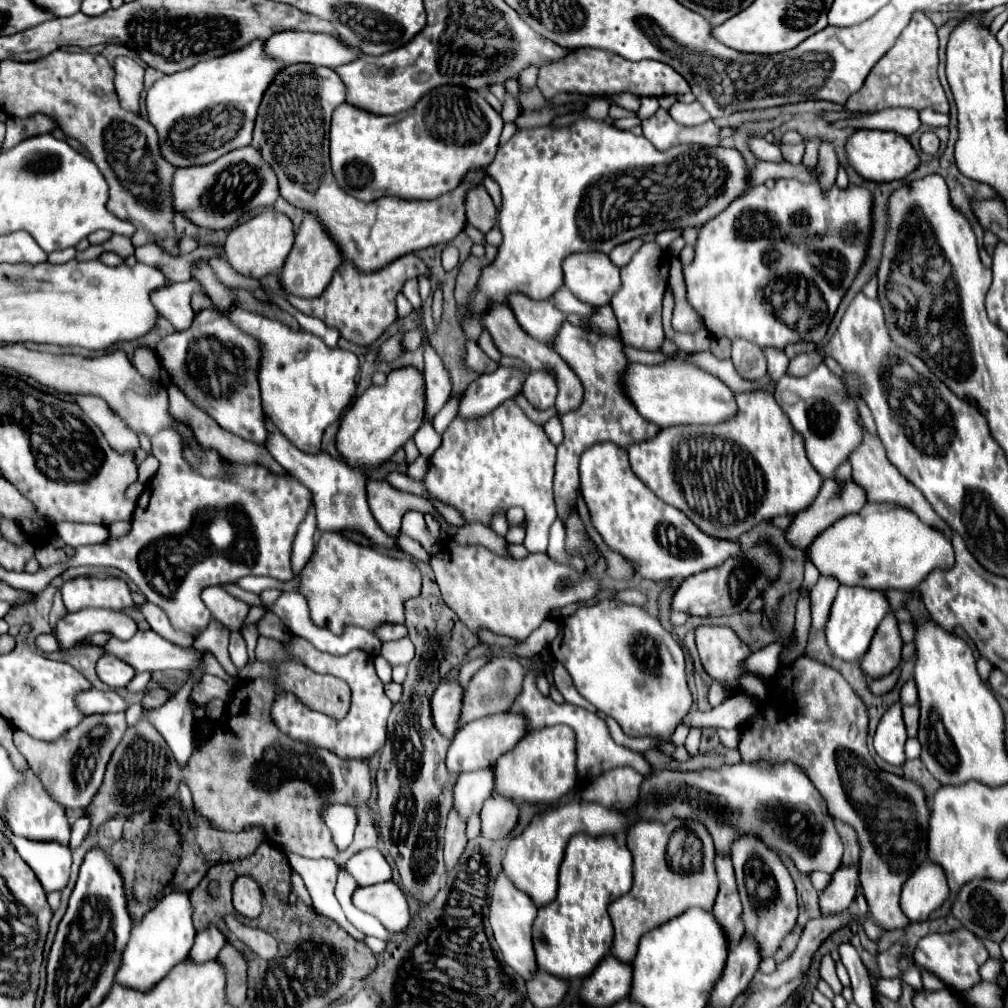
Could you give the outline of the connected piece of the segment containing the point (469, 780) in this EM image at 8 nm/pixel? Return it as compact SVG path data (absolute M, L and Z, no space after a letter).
M492 769L460 775L454 787L454 811L462 819L470 819L480 811L484 799L492 795L492 787L494 787Z

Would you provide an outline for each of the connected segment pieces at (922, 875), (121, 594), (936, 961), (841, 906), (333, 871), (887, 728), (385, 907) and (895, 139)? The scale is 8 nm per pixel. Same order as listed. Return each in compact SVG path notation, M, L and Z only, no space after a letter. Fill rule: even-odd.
M932 861L920 865L902 887L902 911L910 921L926 921L930 913L940 909L950 897L944 869Z
M70 579L62 585L62 601L68 611L86 607L110 611L136 609L130 589L122 579Z
M958 929L952 933L930 933L928 937L923 937L914 949L913 957L917 967L930 969L949 989L961 993L966 989L972 988L978 981L978 967L990 957L984 945L968 931L968 929ZM924 938L924 939L923 939Z
M840 865L838 871L832 875L828 887L820 893L820 911L824 915L836 915L840 911L846 911L856 897L856 883L858 865Z
M318 859L318 861L296 861L290 863L304 879L304 885L314 901L314 909L320 915L330 917L338 925L351 935L354 939L362 941L365 937L349 921L346 921L336 897L334 897L334 885L338 877L338 863L332 859Z
M896 701L884 711L878 723L874 735L874 749L884 761L892 765L904 765L904 743L906 743L906 729L902 721L902 705L900 701Z
M392 881L358 887L352 895L352 903L382 921L388 931L404 931L410 921L406 895Z
M856 129L848 141L846 141L846 157L848 163L854 167L854 171L866 179L866 181L894 181L904 179L908 173L912 173L920 159L914 151L914 147L908 143L906 137L894 133L894 131L878 131L878 129Z

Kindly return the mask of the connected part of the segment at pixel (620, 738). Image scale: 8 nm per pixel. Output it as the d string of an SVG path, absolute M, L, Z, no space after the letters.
M614 719L606 721L606 725L608 725L608 729L610 729L614 741L620 743L620 745L624 745L624 747L628 747L628 749L632 749L632 751L642 753L642 751L648 751L648 749L652 749L652 747L656 745L656 741L650 739L650 737L644 737L644 739L632 739L632 737L626 737L626 735L622 733L620 725L618 725Z

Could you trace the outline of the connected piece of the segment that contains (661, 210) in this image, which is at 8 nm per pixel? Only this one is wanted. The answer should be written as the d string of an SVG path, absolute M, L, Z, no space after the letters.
M580 119L560 129L518 129L516 135L498 149L486 173L494 177L502 189L502 209L498 211L502 243L496 259L480 271L476 289L470 295L470 305L466 307L468 317L484 317L492 303L508 305L512 293L528 295L534 301L550 299L552 293L562 287L560 267L572 251L596 249L610 253L612 247L634 237L648 237L666 229L702 227L748 189L748 167L738 149L690 143L658 151L644 135L636 137L632 131L622 131L594 119Z

